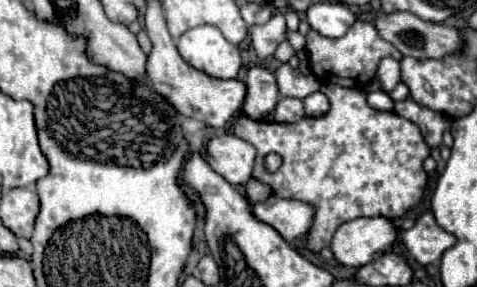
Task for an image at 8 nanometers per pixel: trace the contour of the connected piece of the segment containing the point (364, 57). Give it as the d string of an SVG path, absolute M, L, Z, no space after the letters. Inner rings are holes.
M355 21L349 27L349 31L339 39L323 37L319 33L313 33L313 29L311 29L307 35L305 51L307 51L313 75L321 83L337 83L341 87L363 87L375 77L377 65L383 57L393 57L397 61L401 61L401 57L403 57L401 53L397 53L397 49L393 49L393 45L389 45L385 39L379 37L379 33L377 33L377 29L373 29L373 25L361 23L361 21Z

